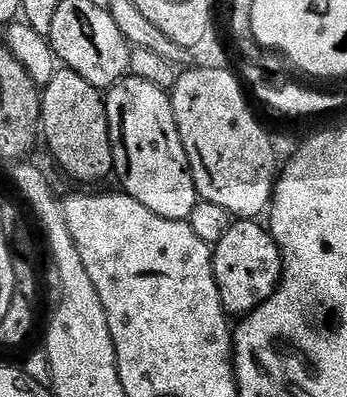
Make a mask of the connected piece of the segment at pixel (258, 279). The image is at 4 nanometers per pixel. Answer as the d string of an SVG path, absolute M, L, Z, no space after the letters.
M231 221L223 238L212 246L212 253L216 288L227 315L245 316L252 313L272 297L282 280L282 251L261 221Z

